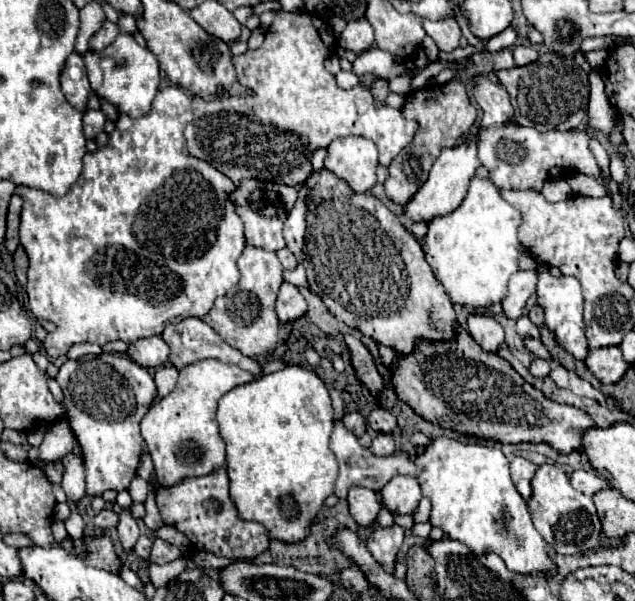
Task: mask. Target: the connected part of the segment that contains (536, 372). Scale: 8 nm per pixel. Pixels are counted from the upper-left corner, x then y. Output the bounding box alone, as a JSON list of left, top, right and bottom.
[529,358,551,378]

